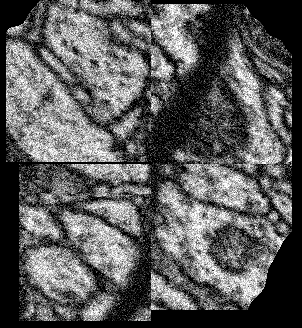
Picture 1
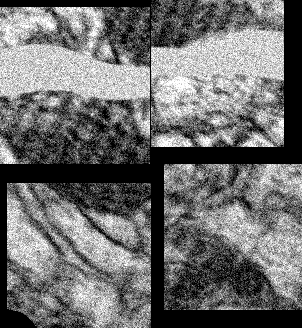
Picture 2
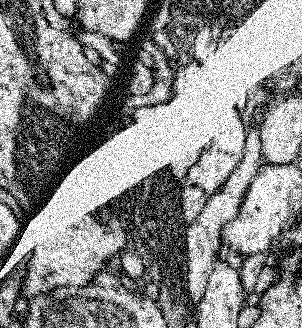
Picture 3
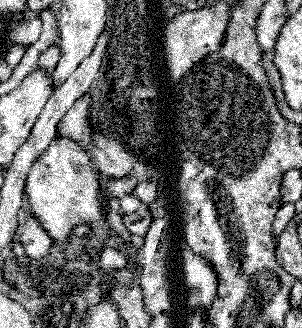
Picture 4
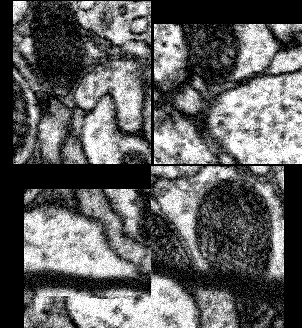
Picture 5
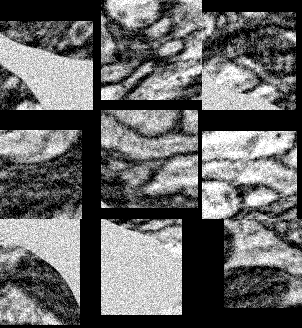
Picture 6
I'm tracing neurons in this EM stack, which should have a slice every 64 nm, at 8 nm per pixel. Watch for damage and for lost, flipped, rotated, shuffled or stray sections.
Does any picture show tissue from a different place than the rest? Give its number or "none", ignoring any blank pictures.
5

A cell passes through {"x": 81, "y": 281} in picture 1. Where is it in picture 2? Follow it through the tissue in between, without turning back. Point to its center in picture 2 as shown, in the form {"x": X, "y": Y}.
{"x": 92, "y": 302}

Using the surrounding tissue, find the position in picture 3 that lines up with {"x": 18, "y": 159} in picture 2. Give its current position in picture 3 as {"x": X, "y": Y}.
{"x": 188, "y": 236}

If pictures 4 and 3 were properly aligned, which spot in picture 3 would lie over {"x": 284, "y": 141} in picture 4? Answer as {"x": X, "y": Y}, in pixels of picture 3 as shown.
{"x": 2, "y": 155}

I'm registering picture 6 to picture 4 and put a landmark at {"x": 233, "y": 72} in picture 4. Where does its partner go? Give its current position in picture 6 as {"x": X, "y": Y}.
{"x": 270, "y": 294}

